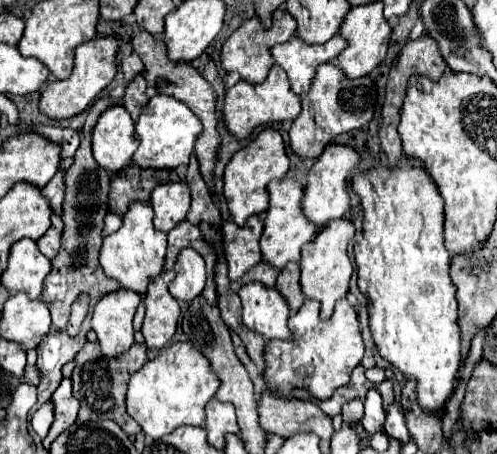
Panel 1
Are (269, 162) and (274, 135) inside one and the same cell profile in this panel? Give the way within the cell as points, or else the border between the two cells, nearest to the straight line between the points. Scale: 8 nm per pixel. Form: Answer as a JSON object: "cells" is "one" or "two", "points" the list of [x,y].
{"cells":"one","points":[[270,148]]}

